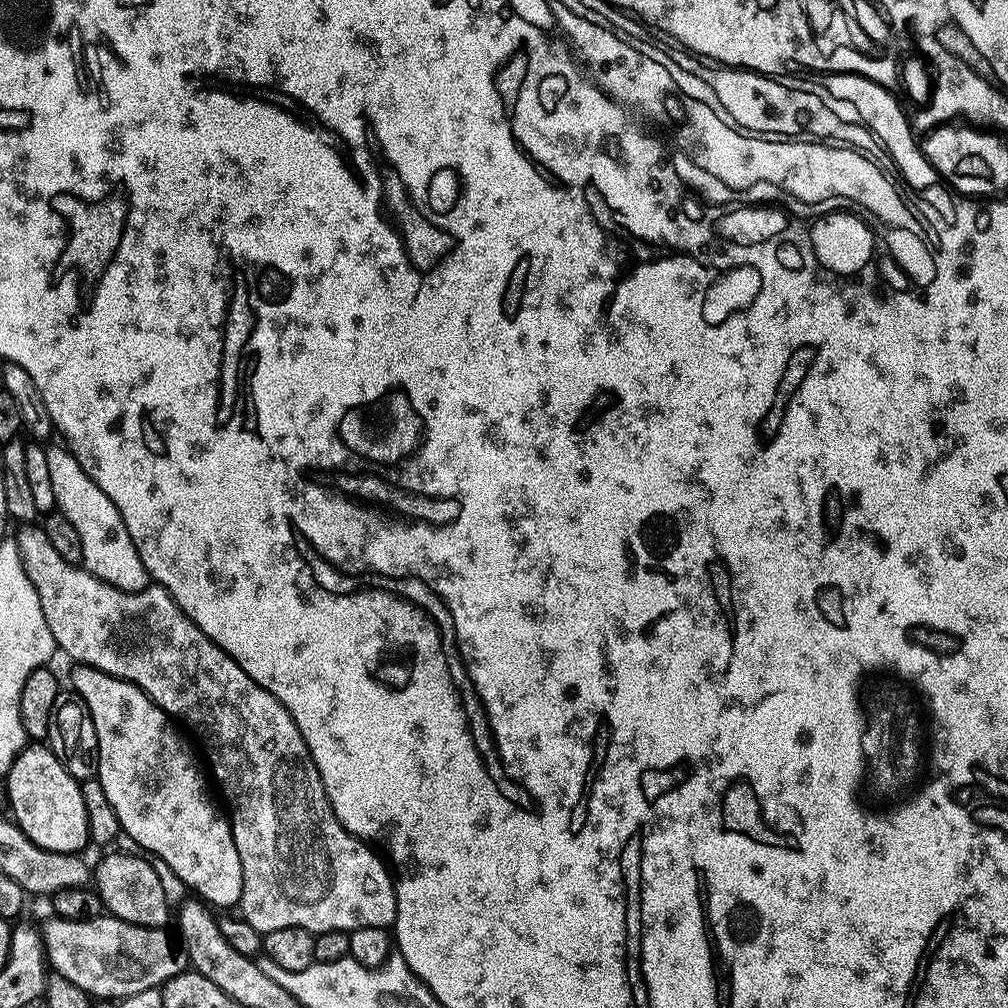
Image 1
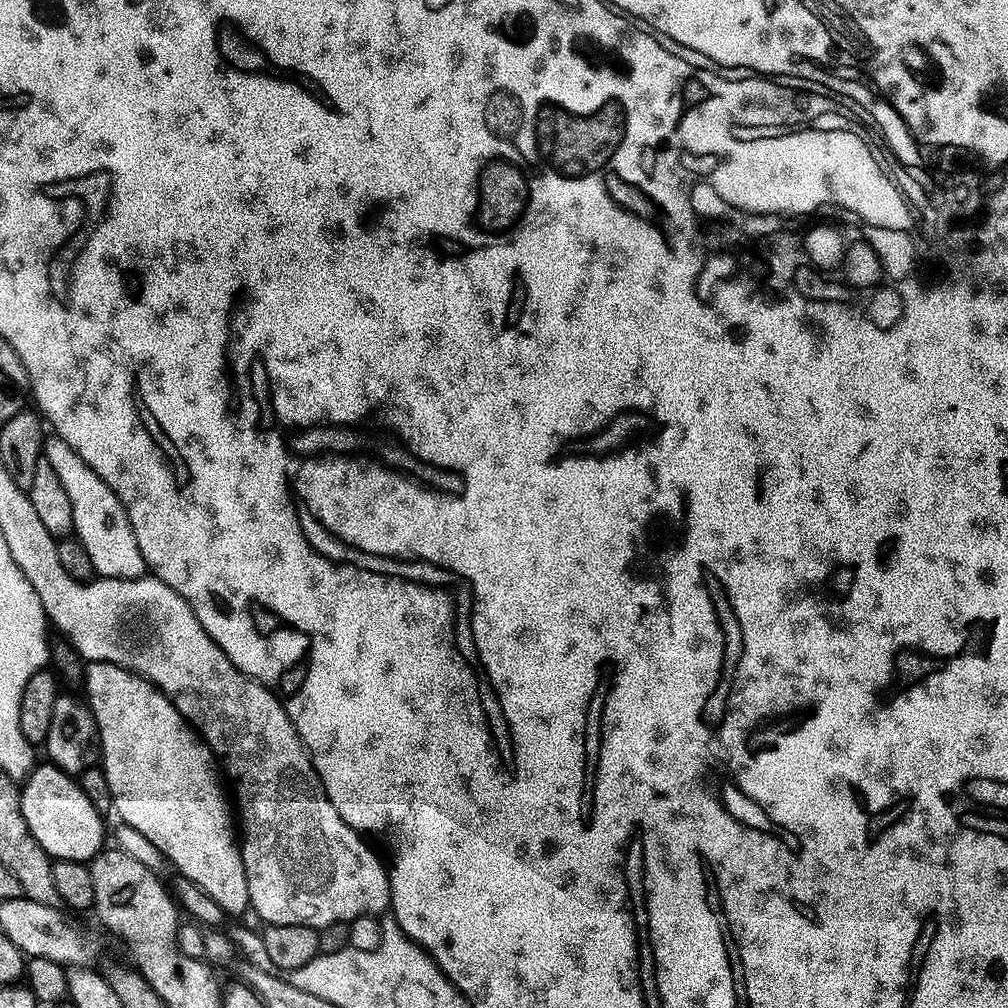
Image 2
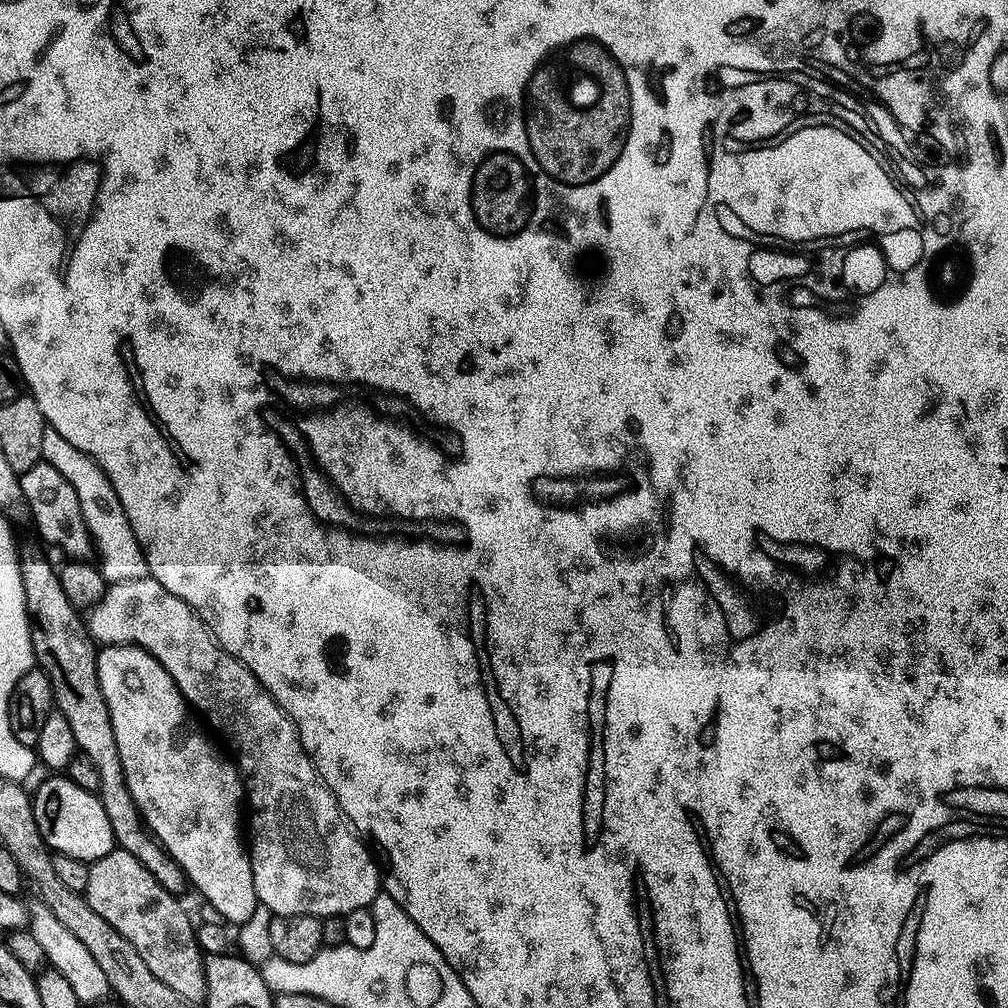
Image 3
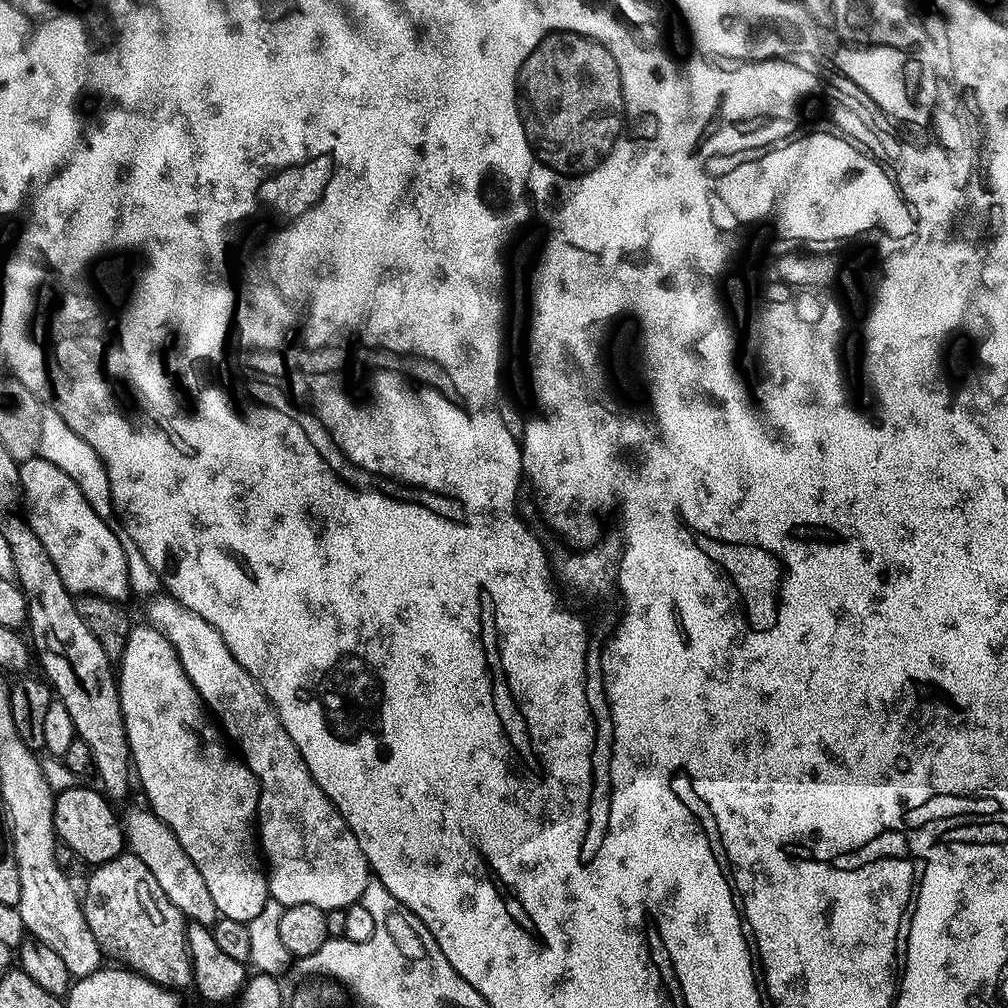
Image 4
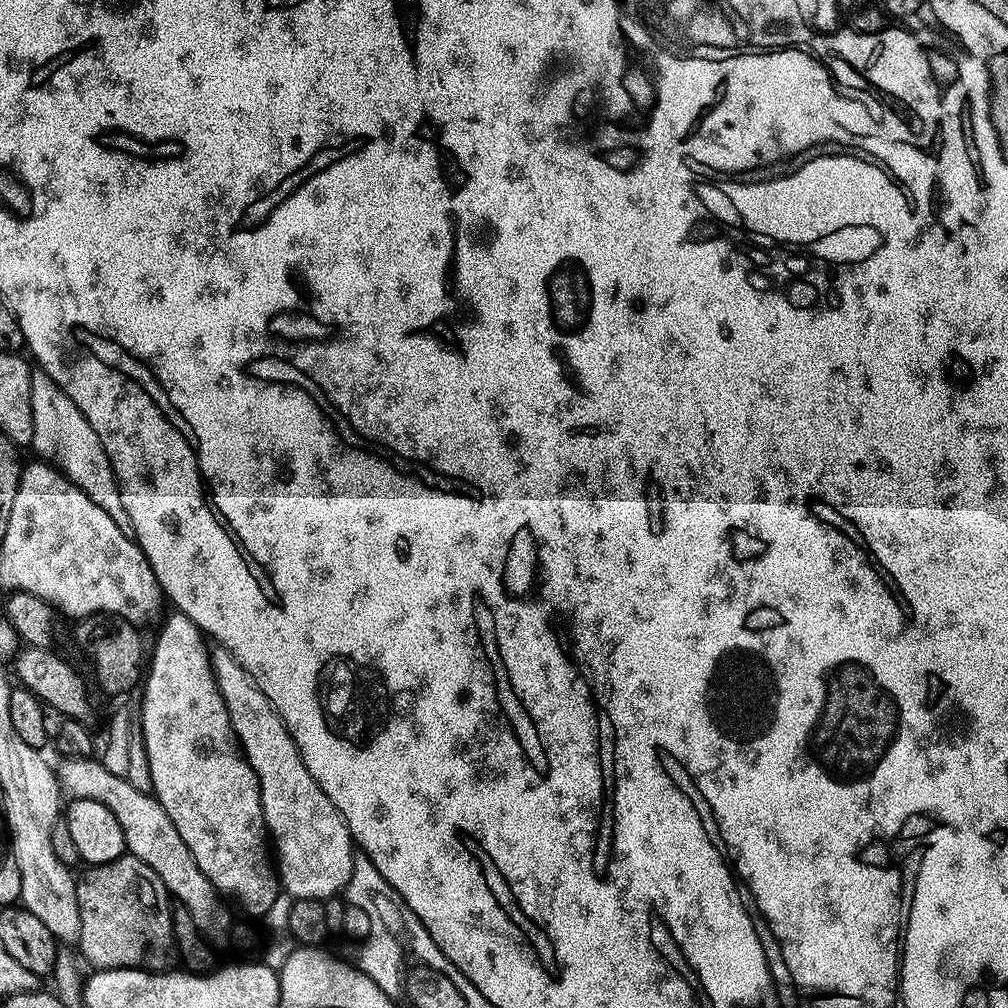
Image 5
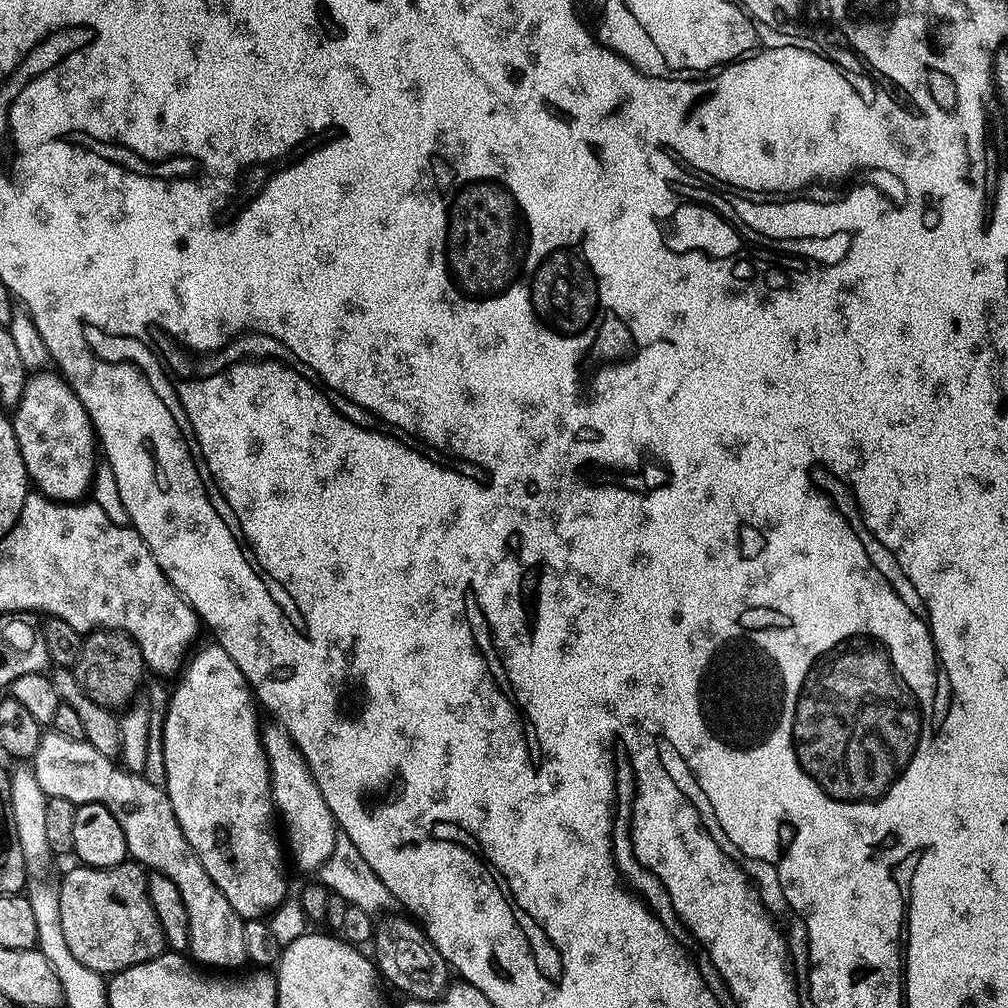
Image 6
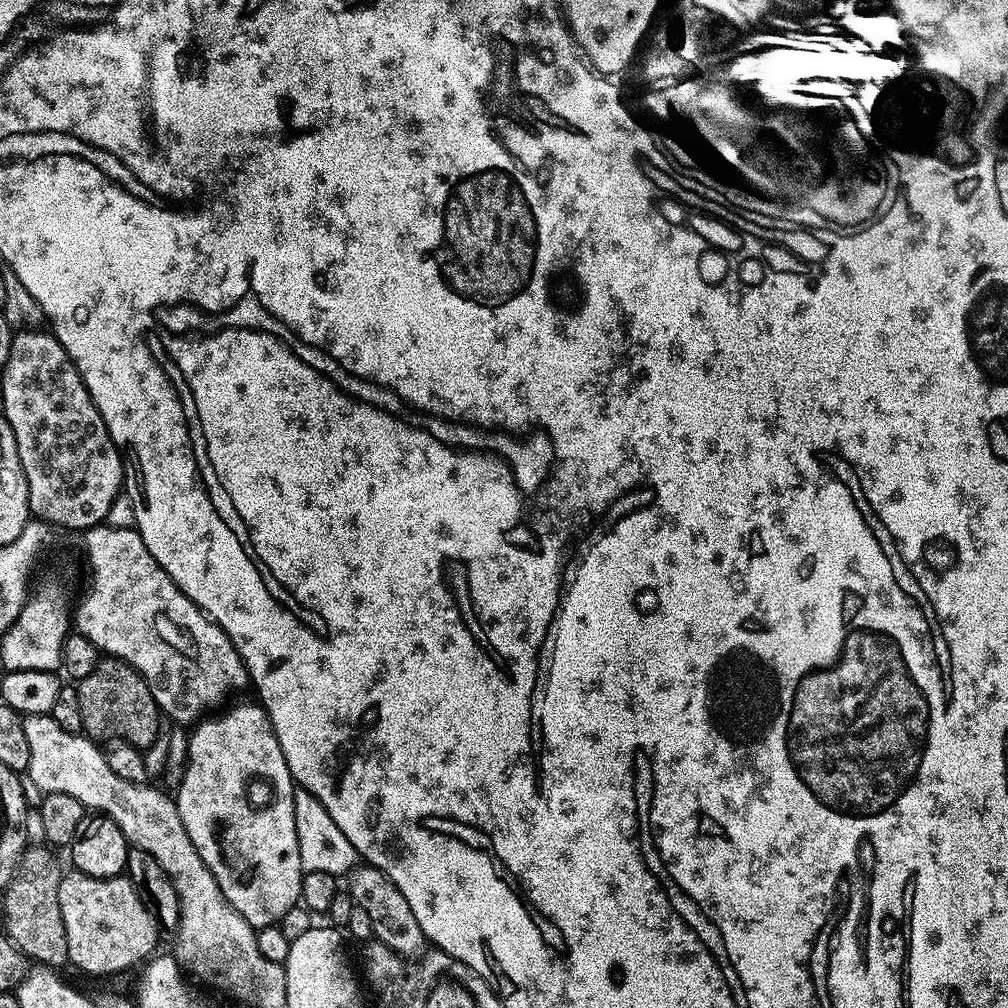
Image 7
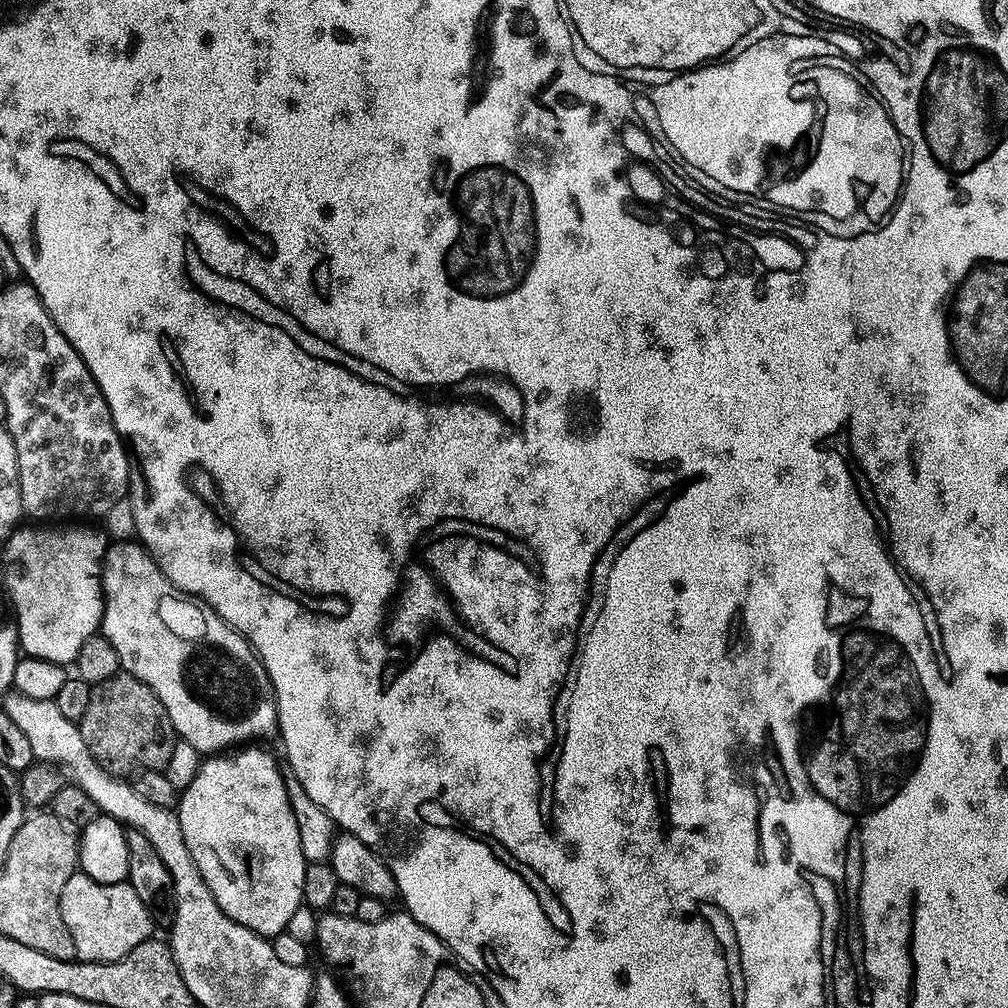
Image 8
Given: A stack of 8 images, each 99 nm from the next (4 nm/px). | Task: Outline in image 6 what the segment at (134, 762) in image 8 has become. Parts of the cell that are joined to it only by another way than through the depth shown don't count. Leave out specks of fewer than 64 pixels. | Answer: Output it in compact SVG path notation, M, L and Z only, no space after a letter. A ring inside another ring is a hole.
M98 628L84 636L74 673L82 690L98 705L111 710L124 710L141 691L139 688L146 677L146 665L142 650L125 632L114 628Z

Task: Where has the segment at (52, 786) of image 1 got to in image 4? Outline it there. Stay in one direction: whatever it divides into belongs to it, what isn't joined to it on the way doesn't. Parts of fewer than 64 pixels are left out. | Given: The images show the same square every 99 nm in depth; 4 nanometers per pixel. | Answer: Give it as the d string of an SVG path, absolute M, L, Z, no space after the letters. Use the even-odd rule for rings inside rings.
M64 788L61 792L59 789L55 793L54 826L59 843L70 846L74 854L95 866L121 855L125 851L126 841L121 821L112 813L113 805L93 788Z

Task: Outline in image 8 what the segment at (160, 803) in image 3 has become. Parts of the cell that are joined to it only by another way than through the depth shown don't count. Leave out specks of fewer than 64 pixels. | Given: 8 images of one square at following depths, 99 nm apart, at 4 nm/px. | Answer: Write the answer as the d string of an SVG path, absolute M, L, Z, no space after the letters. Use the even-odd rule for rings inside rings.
M244 746L239 750L229 751L227 754L216 754L205 759L196 770L196 776L188 783L178 796L178 815L182 826L182 838L186 842L186 850L190 850L190 858L194 858L194 866L202 874L206 886L210 886L210 894L214 894L214 902L231 918L242 926L254 930L260 936L271 938L280 932L288 931L288 923L294 912L304 904L302 894L302 878L306 878L306 861L302 850L302 838L298 830L295 810L288 801L288 786L286 776L280 773L276 760L264 749L264 746Z

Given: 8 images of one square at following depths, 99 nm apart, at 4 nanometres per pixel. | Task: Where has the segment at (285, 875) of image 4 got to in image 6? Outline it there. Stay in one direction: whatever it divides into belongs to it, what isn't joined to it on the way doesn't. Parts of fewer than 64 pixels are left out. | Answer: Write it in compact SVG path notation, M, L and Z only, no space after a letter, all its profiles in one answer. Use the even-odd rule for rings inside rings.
M279 726L265 727L262 739L270 770L272 803L278 813L282 832L288 835L287 851L288 848L292 851L292 856L302 871L315 873L324 865L326 858L330 858L330 850L334 850L338 835L336 819L330 814L322 798L322 790L318 790L303 754L296 749L296 743L292 741L287 730Z

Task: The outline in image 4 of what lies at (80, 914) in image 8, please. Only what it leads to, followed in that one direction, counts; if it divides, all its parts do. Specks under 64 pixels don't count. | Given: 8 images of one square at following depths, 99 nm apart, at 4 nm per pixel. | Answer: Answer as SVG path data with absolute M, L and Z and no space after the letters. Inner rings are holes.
M121 854L112 860L106 861L104 864L95 865L87 873L86 881L88 885L85 886L84 892L82 888L82 903L84 905L84 917L90 926L90 930L94 934L94 938L100 944L101 949L105 953L108 952L112 956L117 956L121 965L127 966L131 971L145 976L147 980L152 980L156 984L160 984L163 988L170 988L173 990L181 990L180 988L188 988L192 983L192 963L190 962L190 954L188 953L188 943L186 942L186 930L188 924L185 921L184 915L178 910L178 906L174 906L174 902L170 902L170 898L166 898L166 893L162 891L162 886L158 886L158 878L154 878L154 874L150 874L150 869L147 868L146 862L142 862L142 858L131 854Z

